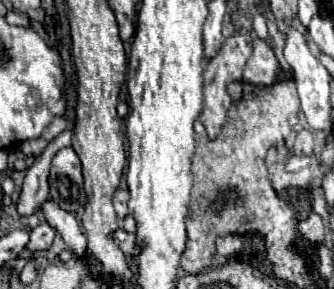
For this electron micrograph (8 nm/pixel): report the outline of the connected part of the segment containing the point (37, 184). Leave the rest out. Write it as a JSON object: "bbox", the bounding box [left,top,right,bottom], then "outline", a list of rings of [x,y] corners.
{"bbox":[17,131,71,217],"outline":[[[65,131],[57,139],[53,139],[53,143],[49,143],[49,147],[37,157],[33,167],[27,169],[27,175],[23,181],[23,191],[17,201],[17,213],[21,217],[37,213],[41,209],[41,205],[51,199],[49,197],[49,183],[47,183],[51,159],[61,147],[67,147],[67,145],[71,145],[71,131]]]}

